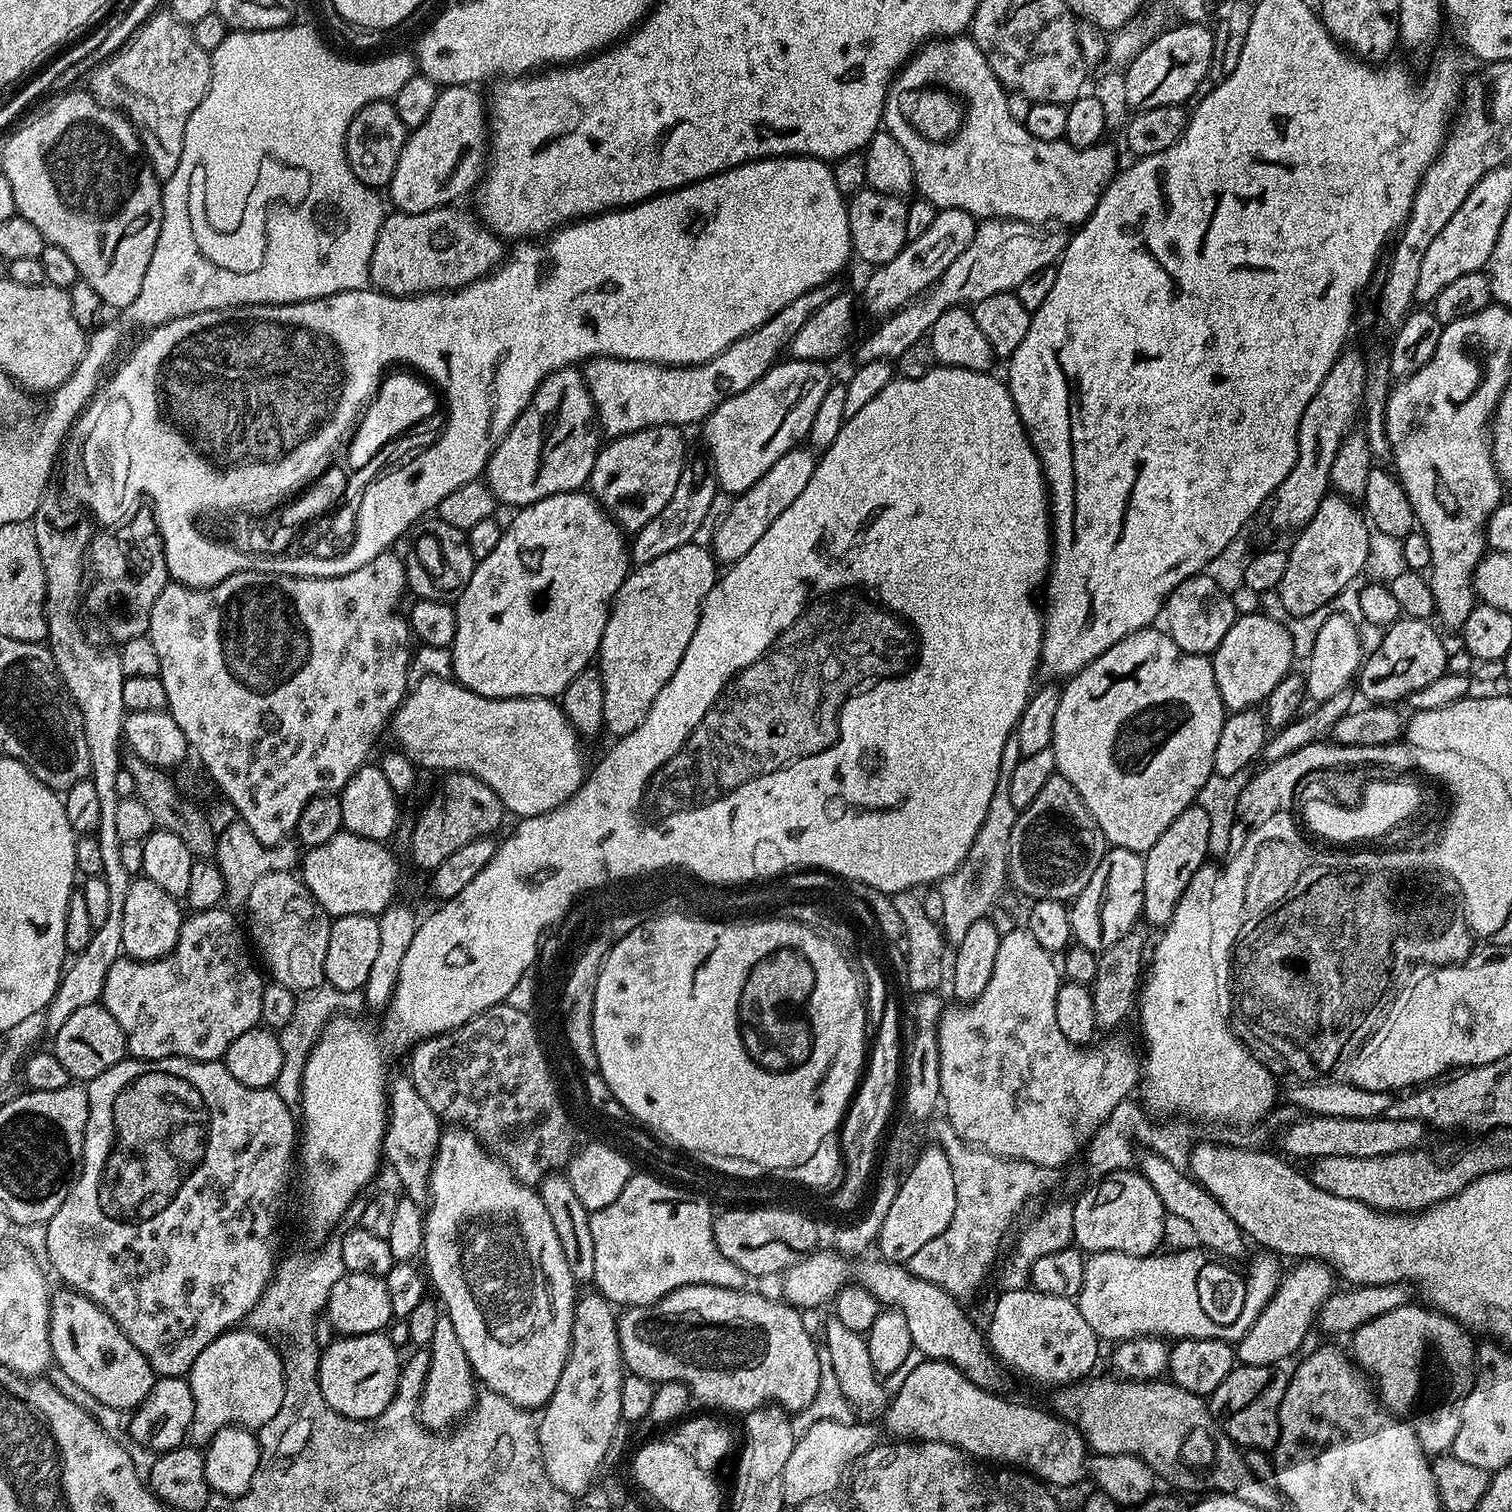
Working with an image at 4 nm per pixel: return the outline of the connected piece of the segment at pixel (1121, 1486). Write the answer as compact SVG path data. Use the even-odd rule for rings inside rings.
M924 1358L921 1359L920 1364L914 1366L914 1370L911 1370L910 1374L907 1375L901 1388L896 1390L891 1399L889 1399L888 1407L882 1417L882 1423L888 1427L888 1432L892 1435L889 1437L903 1438L908 1442L925 1440L926 1442L942 1442L943 1444L949 1444L958 1450L962 1450L967 1456L975 1456L976 1459L981 1462L995 1462L997 1465L1011 1466L1016 1470L1027 1470L1045 1485L1053 1486L1052 1484L1057 1484L1055 1487L1060 1490L1067 1489L1069 1486L1079 1485L1076 1483L1089 1472L1089 1474L1096 1479L1095 1487L1099 1489L1099 1491L1105 1492L1117 1506L1124 1507L1125 1504L1125 1506L1128 1507L1128 1510L1135 1509L1138 1504L1145 1504L1145 1502L1157 1491L1156 1484L1158 1485L1158 1477L1152 1473L1152 1468L1150 1466L1146 1466L1146 1462L1142 1462L1142 1458L1138 1458L1137 1456L1090 1455L1090 1449L1088 1445L1084 1443L1084 1435L1082 1435L1070 1421L1063 1420L1061 1416L1057 1416L1055 1411L1047 1410L1048 1412L1043 1412L1042 1409L1035 1408L1032 1404L1019 1404L1016 1400L1007 1400L1004 1396L995 1396L996 1394L995 1391L979 1388L977 1384L970 1382L970 1378L966 1378L966 1374L962 1370L958 1370L953 1364L948 1363L947 1360L929 1360Z

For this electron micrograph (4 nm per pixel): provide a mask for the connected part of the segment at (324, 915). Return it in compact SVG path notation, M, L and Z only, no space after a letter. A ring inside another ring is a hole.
M273 869L254 882L250 896L246 900L244 912L248 914L249 937L263 969L269 972L267 975L275 983L286 986L292 992L303 994L321 987L325 981L324 966L332 920L328 912L310 893L309 888L305 886L303 879L284 871L288 870Z

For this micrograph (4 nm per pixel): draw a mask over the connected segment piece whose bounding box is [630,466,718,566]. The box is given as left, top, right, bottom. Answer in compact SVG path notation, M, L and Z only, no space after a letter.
M685 466L682 474L678 474L678 486L674 486L674 494L670 494L670 502L646 526L634 533L630 540L630 560L639 566L646 562L654 562L654 558L662 558L662 554L670 554L670 550L678 550L678 546L686 546L697 539L700 527L708 520L712 512L712 503L716 500L718 485L715 475L703 476L700 472L692 472Z

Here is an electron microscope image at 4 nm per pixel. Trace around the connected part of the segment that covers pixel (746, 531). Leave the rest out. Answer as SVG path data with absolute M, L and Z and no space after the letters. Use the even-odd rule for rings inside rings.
M804 446L794 447L786 454L782 454L782 458L778 458L778 462L774 462L774 466L770 466L770 470L766 470L766 474L762 474L762 478L758 478L758 482L754 482L754 486L750 486L750 490L739 493L733 499L736 501L729 506L728 513L721 518L720 525L717 526L716 533L712 536L712 544L710 543L710 551L721 565L731 566L738 558L742 558L742 554L754 550L754 542L758 542L758 538L762 538L762 534L766 534L766 530L770 530L770 526L774 526L774 518L778 518L782 514L782 510L786 510L786 506L790 506L790 502L794 502L794 498L798 498L798 494L802 494L806 482L810 482L810 474L814 474L817 459L815 451Z

